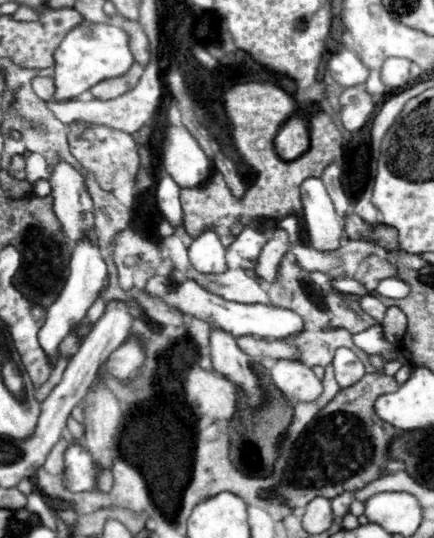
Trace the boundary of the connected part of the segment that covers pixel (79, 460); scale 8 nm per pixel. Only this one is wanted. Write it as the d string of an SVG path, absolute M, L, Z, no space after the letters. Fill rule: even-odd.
M68 446L64 454L64 486L70 492L84 492L84 490L94 490L96 486L96 472L98 468L94 466L90 452L80 446Z

